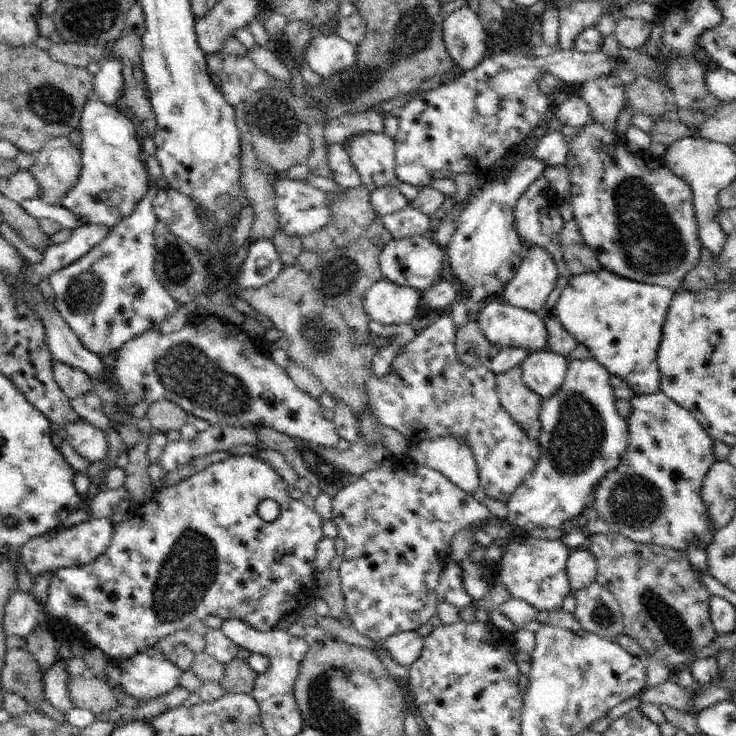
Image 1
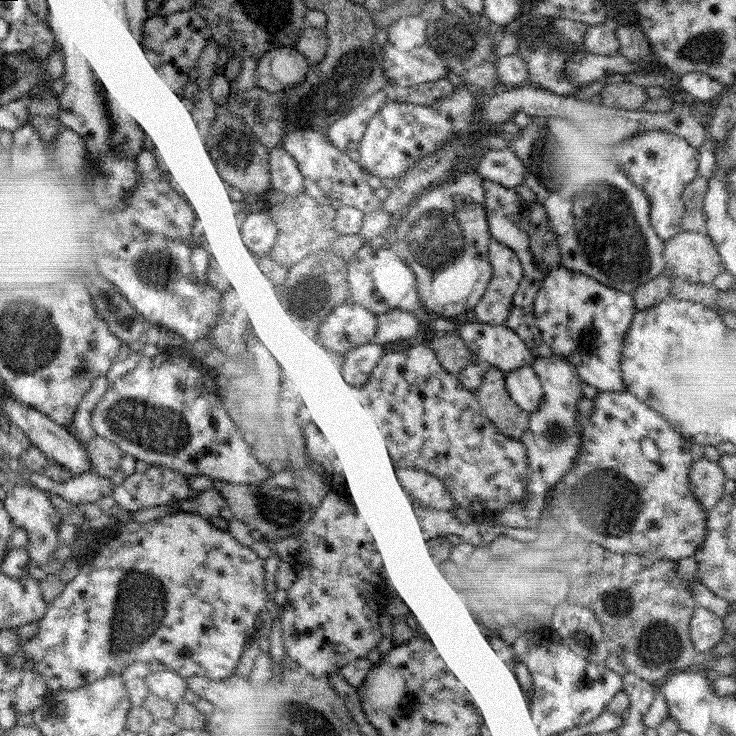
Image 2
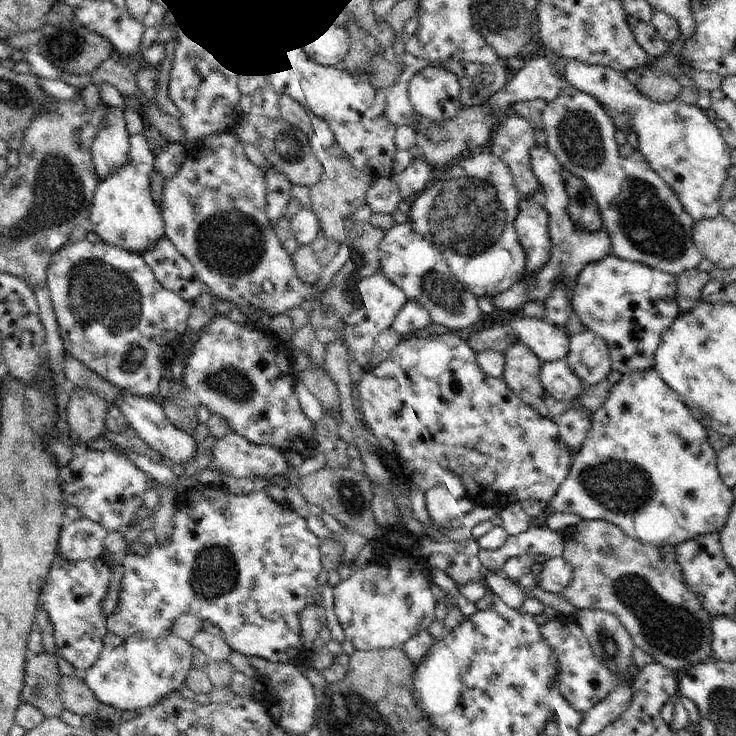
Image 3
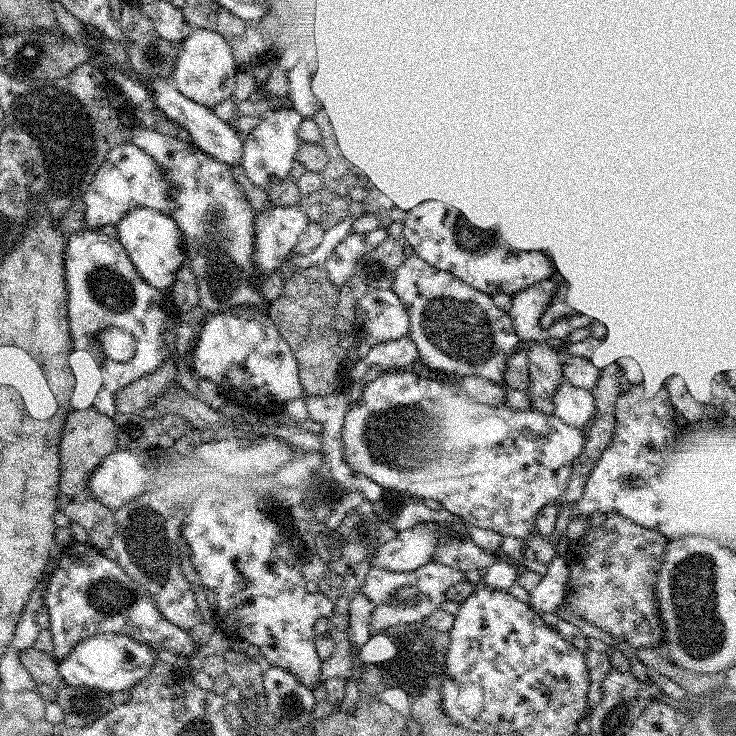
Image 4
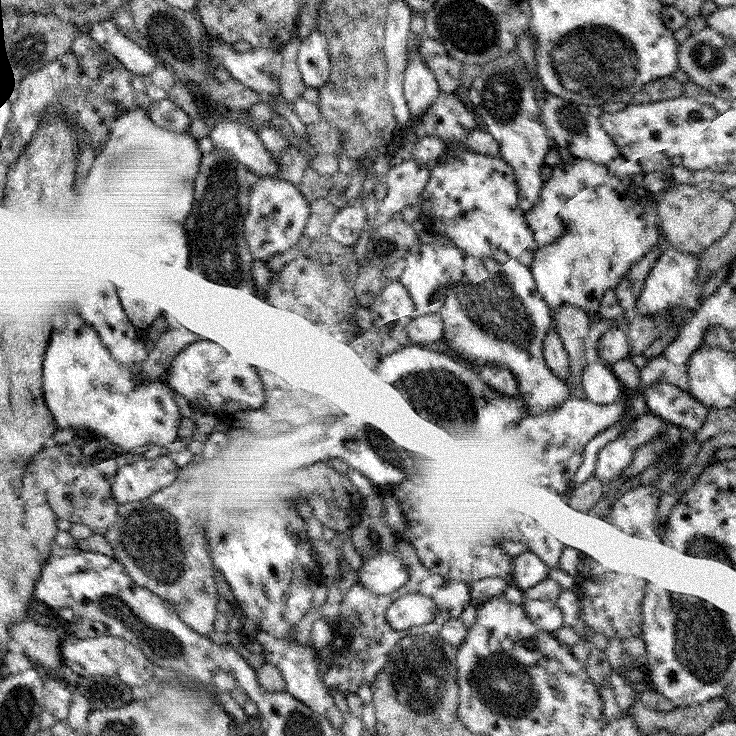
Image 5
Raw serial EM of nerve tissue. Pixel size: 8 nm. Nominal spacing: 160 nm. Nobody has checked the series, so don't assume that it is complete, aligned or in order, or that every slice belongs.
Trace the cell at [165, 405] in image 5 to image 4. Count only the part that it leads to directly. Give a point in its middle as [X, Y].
[118, 345]

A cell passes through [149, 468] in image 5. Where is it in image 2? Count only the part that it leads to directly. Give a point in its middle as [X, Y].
[31, 509]

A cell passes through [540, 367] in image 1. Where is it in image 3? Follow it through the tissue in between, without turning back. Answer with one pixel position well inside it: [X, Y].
[557, 378]

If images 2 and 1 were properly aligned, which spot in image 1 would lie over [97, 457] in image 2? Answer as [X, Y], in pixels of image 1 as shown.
[163, 410]

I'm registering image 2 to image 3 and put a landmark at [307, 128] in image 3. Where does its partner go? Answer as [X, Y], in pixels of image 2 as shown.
[258, 136]

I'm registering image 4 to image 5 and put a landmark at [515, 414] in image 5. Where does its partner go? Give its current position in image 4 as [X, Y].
[490, 436]

